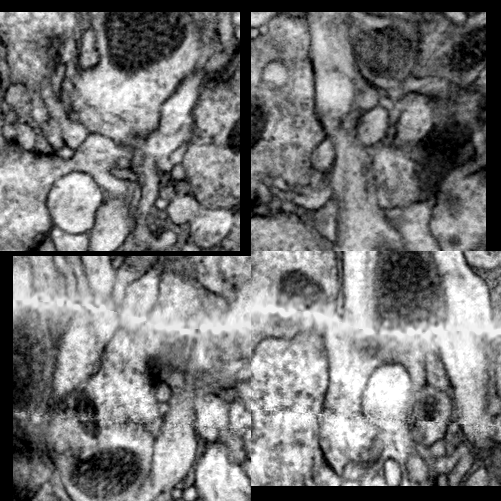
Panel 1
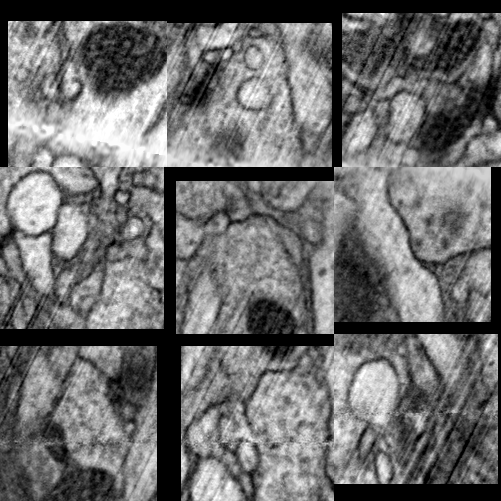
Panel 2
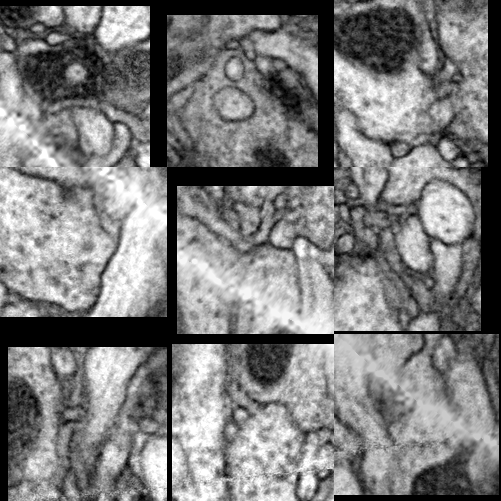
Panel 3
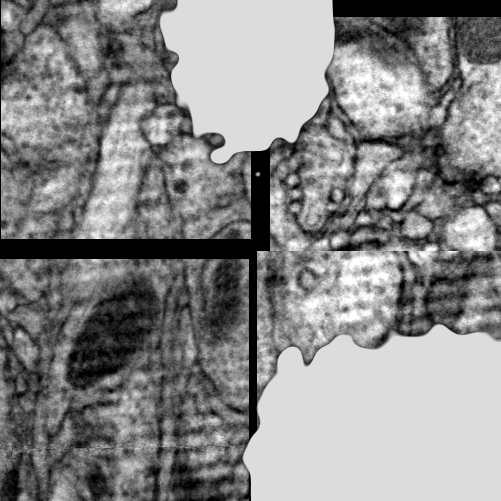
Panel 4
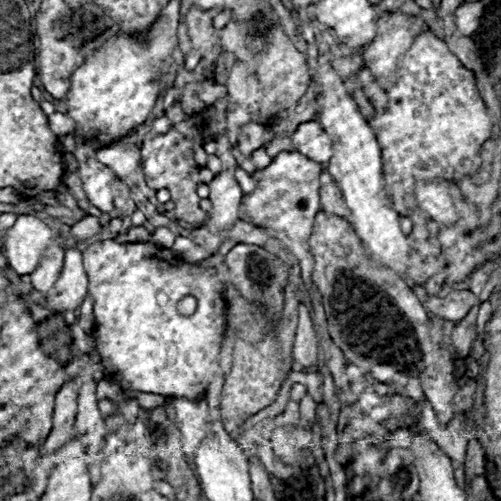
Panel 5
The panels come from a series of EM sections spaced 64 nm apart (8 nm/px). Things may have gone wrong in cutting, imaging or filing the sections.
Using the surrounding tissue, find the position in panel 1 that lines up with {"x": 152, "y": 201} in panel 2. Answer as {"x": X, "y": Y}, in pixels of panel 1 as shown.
{"x": 191, "y": 209}

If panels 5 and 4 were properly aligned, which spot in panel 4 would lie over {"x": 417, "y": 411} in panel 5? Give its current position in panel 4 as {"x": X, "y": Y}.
{"x": 78, "y": 421}

